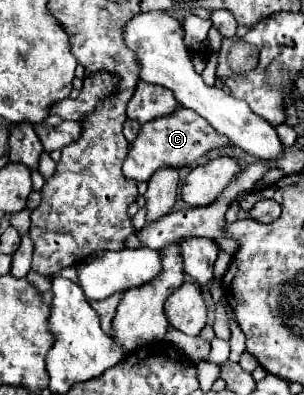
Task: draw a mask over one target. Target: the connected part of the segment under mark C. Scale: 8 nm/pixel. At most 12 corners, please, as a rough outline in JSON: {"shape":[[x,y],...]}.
{"shape":[[179,106],[141,126],[123,174],[149,182],[231,146]]}

